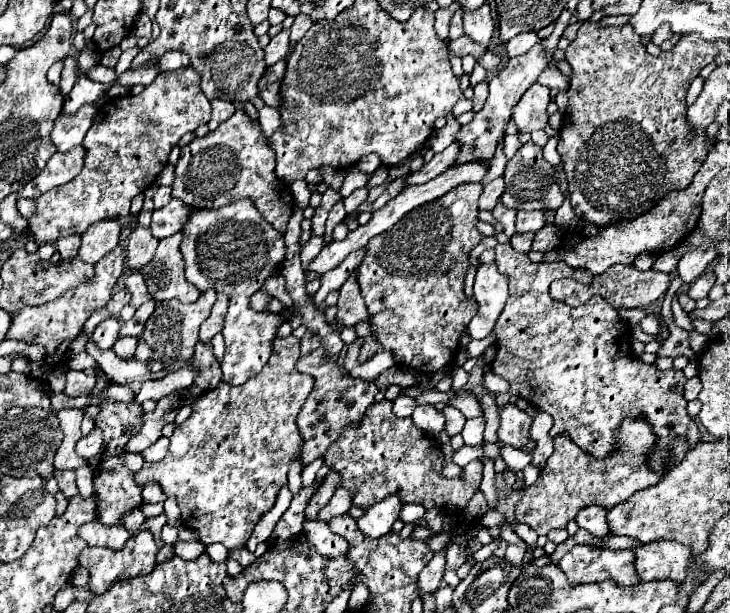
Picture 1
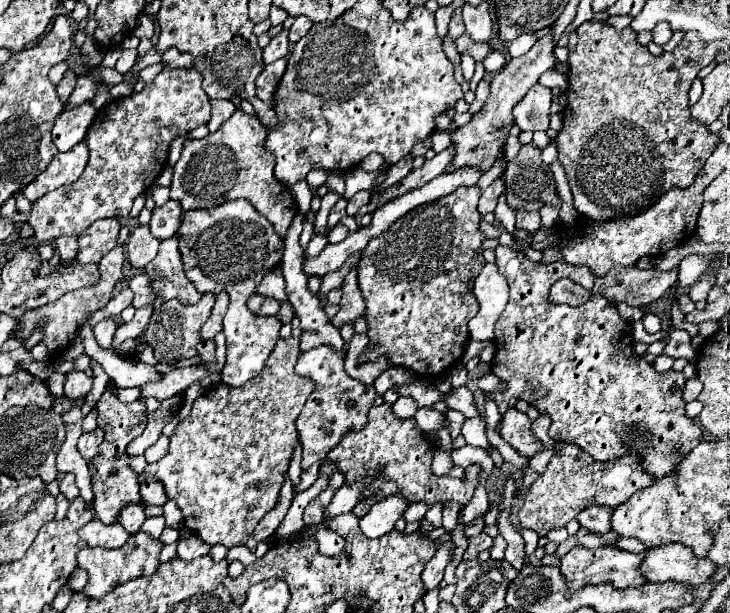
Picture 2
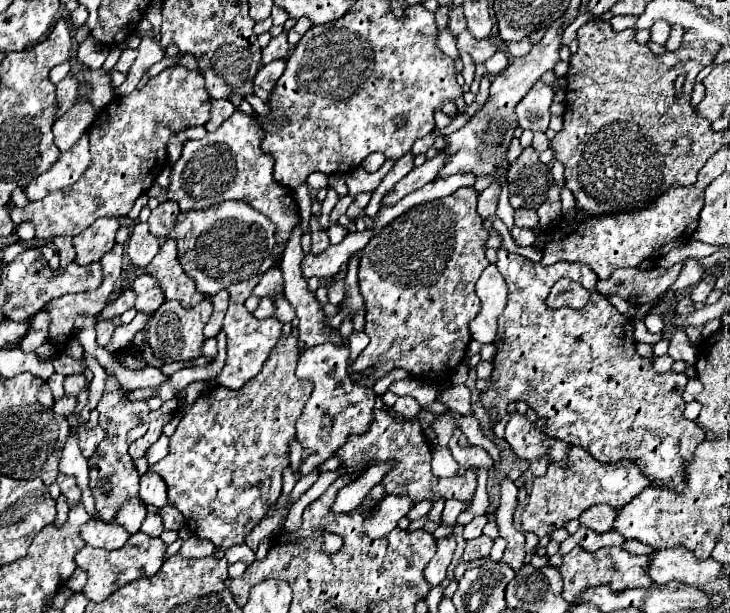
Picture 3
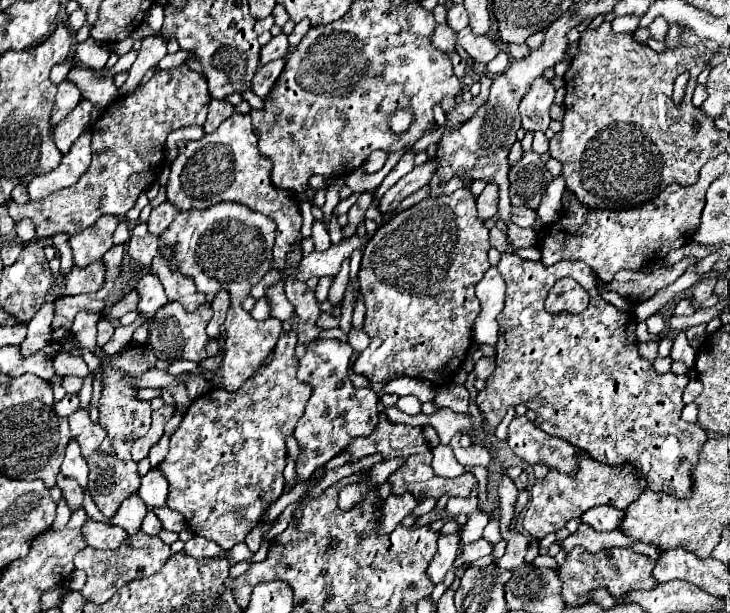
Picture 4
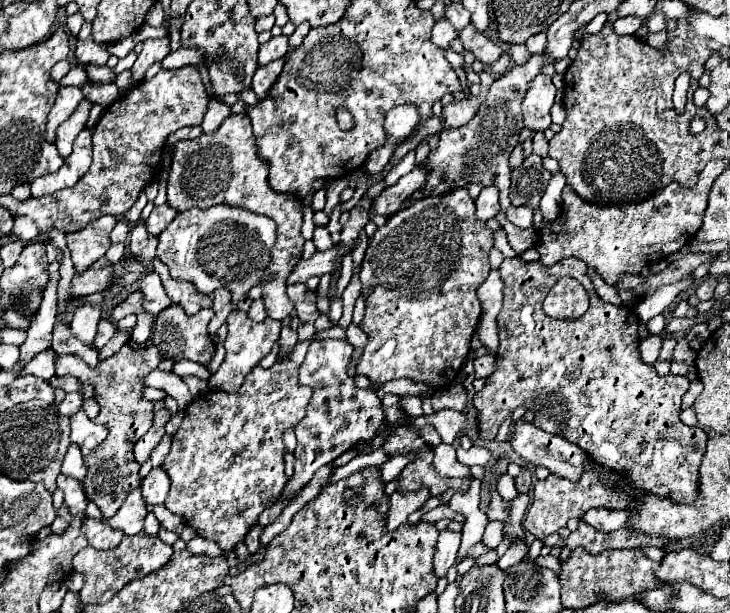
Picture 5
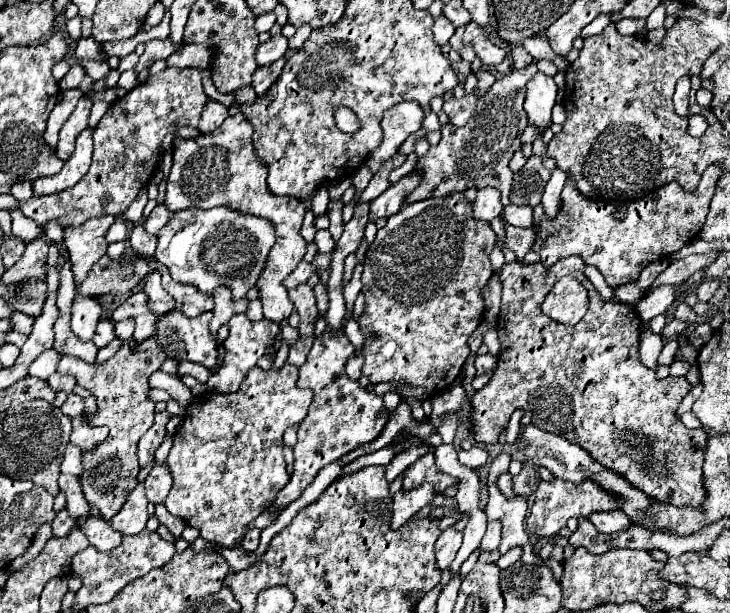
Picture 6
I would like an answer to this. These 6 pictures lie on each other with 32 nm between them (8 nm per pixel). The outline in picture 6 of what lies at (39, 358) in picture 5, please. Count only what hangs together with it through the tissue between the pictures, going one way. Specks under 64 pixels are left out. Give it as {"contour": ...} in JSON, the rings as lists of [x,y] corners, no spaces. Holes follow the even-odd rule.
{"contour":[[[50,348],[50,350],[42,352],[42,354],[40,354],[40,356],[38,356],[38,358],[36,358],[32,364],[30,364],[28,374],[48,380],[48,378],[50,378],[50,376],[56,372],[58,358],[60,358],[60,354],[58,354],[54,348]]]}

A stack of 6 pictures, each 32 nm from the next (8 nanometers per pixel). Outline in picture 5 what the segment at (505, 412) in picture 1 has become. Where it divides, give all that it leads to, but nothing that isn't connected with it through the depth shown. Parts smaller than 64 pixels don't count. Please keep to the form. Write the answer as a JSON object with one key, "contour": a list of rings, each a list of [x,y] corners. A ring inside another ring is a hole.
{"contour":[[[520,418],[514,422],[514,432],[510,436],[510,446],[518,456],[534,466],[546,466],[550,472],[566,478],[580,478],[582,464],[588,460],[586,452],[570,444],[568,440],[548,434],[534,424]]]}

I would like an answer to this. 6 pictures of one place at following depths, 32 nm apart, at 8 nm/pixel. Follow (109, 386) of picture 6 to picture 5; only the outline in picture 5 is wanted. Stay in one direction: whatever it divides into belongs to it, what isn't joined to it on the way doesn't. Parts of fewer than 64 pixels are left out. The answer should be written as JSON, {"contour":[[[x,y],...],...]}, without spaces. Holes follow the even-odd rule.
{"contour":[[[148,340],[144,344],[128,342],[124,344],[114,356],[102,360],[98,368],[90,368],[80,356],[70,356],[62,354],[56,358],[56,368],[60,376],[72,374],[78,376],[82,384],[90,382],[94,386],[94,392],[98,394],[98,406],[100,414],[96,416],[96,424],[108,426],[108,436],[106,440],[84,458],[88,466],[86,482],[84,482],[84,492],[86,496],[102,510],[104,518],[110,518],[118,512],[122,506],[124,498],[140,486],[140,476],[138,468],[140,464],[132,456],[132,446],[138,438],[142,438],[150,426],[152,426],[152,402],[142,400],[142,378],[158,366],[162,356],[154,348],[154,344]]]}

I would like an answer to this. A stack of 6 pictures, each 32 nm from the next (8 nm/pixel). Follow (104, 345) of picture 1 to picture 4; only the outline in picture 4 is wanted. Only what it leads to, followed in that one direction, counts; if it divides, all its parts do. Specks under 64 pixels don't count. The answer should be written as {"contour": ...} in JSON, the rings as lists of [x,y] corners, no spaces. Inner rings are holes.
{"contour":[[[102,318],[102,320],[98,322],[98,344],[104,346],[104,344],[112,338],[112,332],[114,332],[114,324],[112,324],[110,320]]]}

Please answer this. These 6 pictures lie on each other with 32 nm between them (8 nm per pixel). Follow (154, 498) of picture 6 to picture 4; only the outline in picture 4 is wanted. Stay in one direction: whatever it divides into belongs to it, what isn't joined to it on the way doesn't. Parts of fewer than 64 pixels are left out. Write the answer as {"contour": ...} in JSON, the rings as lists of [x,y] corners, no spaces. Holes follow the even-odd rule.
{"contour":[[[152,468],[146,476],[142,476],[142,484],[140,484],[138,494],[148,506],[166,506],[168,482],[162,476],[162,472]]]}

